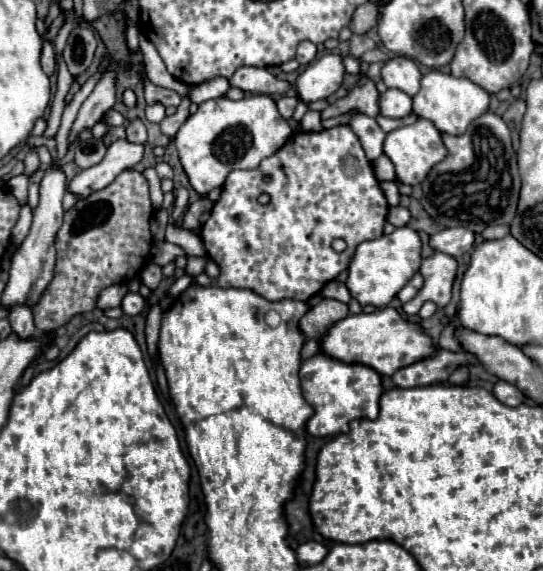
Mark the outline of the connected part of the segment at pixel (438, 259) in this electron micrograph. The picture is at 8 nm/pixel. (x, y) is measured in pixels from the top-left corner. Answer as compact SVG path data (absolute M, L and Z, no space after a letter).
M434 252L434 256L424 258L422 266L420 266L420 274L424 276L424 286L410 302L406 302L402 306L404 312L408 316L418 314L422 302L426 302L426 300L432 300L438 308L444 308L450 302L456 268L458 268L456 260L442 252Z

